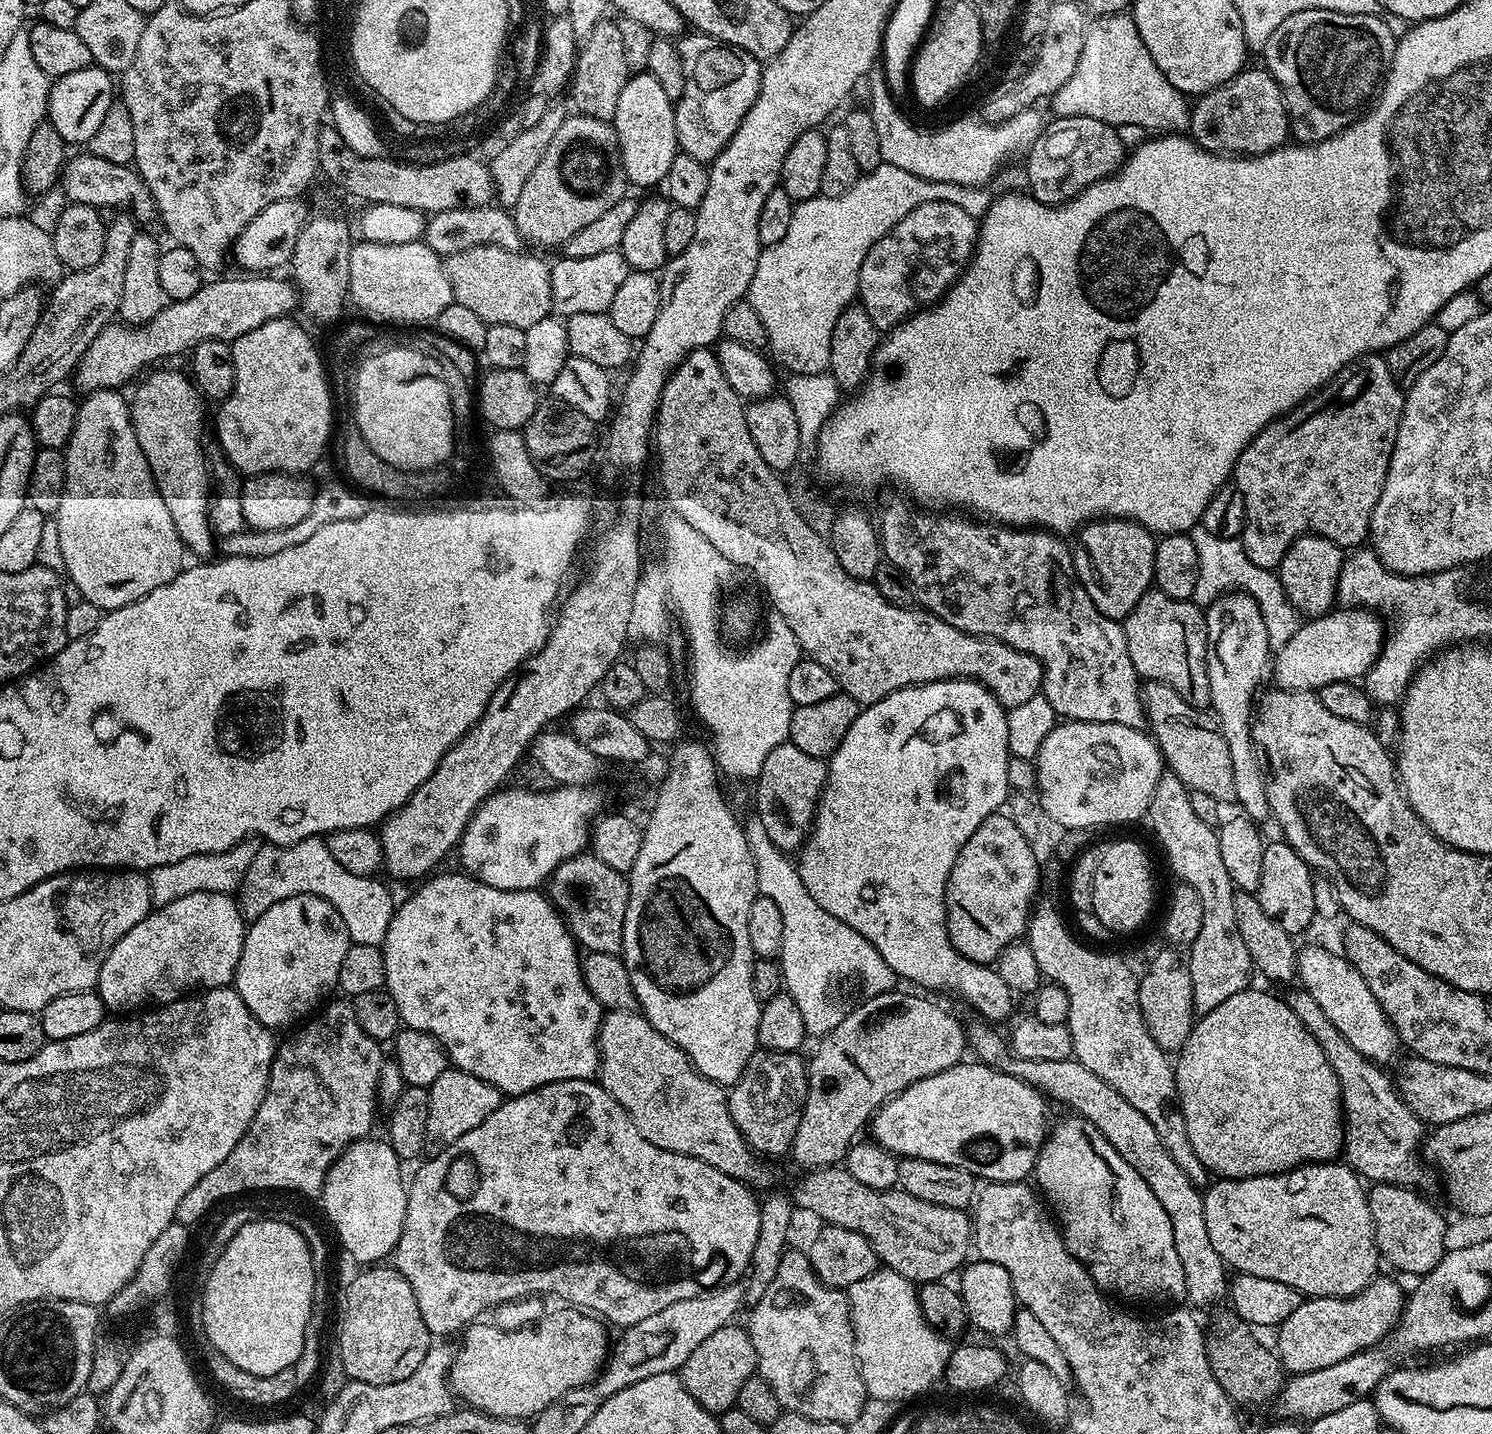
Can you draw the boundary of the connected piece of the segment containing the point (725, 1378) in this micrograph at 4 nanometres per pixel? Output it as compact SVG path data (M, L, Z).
M733 1322L722 1326L722 1330L714 1330L702 1346L696 1347L694 1354L686 1358L678 1373L680 1380L690 1390L690 1398L698 1402L707 1412L719 1414L736 1407L738 1390L746 1383L746 1378L757 1375L754 1342L750 1338L747 1327Z

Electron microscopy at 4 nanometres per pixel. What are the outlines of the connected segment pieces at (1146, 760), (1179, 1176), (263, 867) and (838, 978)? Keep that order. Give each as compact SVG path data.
M1070 720L1060 722L1046 734L1035 754L1036 788L1040 791L1038 803L1051 822L1060 822L1065 828L1099 830L1103 824L1128 824L1147 813L1154 798L1160 777L1165 775L1164 757L1147 731L1122 726Z
M976 1018L976 1021L966 1028L966 1035L972 1052L979 1063L990 1066L1007 1076L1013 1076L1033 1084L1035 1088L1043 1092L1053 1101L1061 1100L1064 1104L1069 1104L1071 1111L1084 1120L1088 1120L1138 1170L1142 1177L1142 1182L1150 1186L1154 1198L1158 1198L1158 1203L1162 1210L1170 1218L1170 1226L1174 1230L1174 1250L1178 1250L1178 1259L1182 1262L1182 1274L1186 1278L1186 1290L1188 1291L1186 1300L1189 1305L1197 1309L1204 1308L1207 1304L1216 1304L1221 1299L1227 1297L1228 1285L1230 1283L1229 1273L1226 1271L1224 1260L1214 1250L1210 1243L1210 1233L1206 1230L1206 1210L1204 1209L1204 1192L1195 1188L1186 1178L1182 1166L1170 1158L1170 1150L1162 1146L1162 1138L1158 1138L1154 1126L1142 1114L1142 1110L1134 1110L1110 1082L1098 1078L1088 1067L1082 1066L1082 1062L1076 1059L1059 1060L1058 1062L1042 1062L1041 1060L1023 1060L1012 1054L1012 1050L1007 1039L1004 1040L995 1032L991 1023L983 1019Z
M311 836L293 844L265 843L261 846L238 889L240 913L245 921L257 920L266 914L266 910L270 910L270 906L274 906L274 902L294 898L294 894L314 894L333 904L338 914L342 914L342 922L346 922L352 944L383 945L394 911L394 899L380 878L350 874L350 870L342 867L334 854L330 854L327 839Z
M755 816L743 821L746 842L750 846L750 854L754 858L756 871L756 891L766 898L774 898L778 911L782 914L782 950L778 957L780 972L784 975L784 988L794 998L798 1011L802 1013L804 1031L809 1037L823 1038L842 1022L846 1008L840 1005L836 997L836 987L843 980L860 980L868 996L876 996L879 992L891 992L897 987L898 977L890 966L886 966L886 958L858 934L846 922L838 922L834 914L826 914L814 898L810 898L810 890L802 886L797 865L792 864L787 855L775 848L770 842L770 834L766 834L766 826Z

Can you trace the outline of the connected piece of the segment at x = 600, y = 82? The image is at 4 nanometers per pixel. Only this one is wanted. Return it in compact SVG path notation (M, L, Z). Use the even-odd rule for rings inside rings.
M611 18L600 20L598 26L594 26L594 30L590 30L590 34L583 37L582 43L579 45L576 53L576 69L572 72L570 81L570 93L572 92L572 100L576 103L575 111L581 116L589 116L609 122L616 117L618 98L622 95L622 86L626 86L630 75L622 50L621 33L616 23L617 21Z

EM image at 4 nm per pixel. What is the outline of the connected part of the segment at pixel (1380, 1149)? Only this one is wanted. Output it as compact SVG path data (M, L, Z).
M1299 986L1293 988L1293 992L1287 993L1286 996L1290 1010L1294 1010L1294 1014L1298 1014L1298 1022L1302 1022L1302 1026L1306 1026L1306 1030L1310 1030L1314 1042L1318 1042L1318 1046L1322 1046L1322 1054L1326 1054L1326 1062L1330 1062L1330 1066L1338 1078L1340 1107L1344 1110L1343 1155L1346 1157L1346 1163L1368 1182L1383 1182L1401 1186L1420 1186L1416 1184L1430 1183L1433 1173L1431 1171L1423 1172L1420 1169L1422 1160L1418 1155L1426 1136L1425 1125L1406 1106L1406 1102L1396 1090L1393 1077L1387 1076L1384 1073L1387 1071L1381 1065L1374 1064L1362 1054L1358 1054L1358 1050L1354 1050L1354 1046L1350 1046L1350 1042L1346 1042L1346 1038L1342 1038L1340 1031L1334 1027L1334 1022L1330 1022L1330 1018L1326 1018L1326 1014L1318 1006L1318 1002L1314 1002L1314 998L1310 998L1308 992Z

